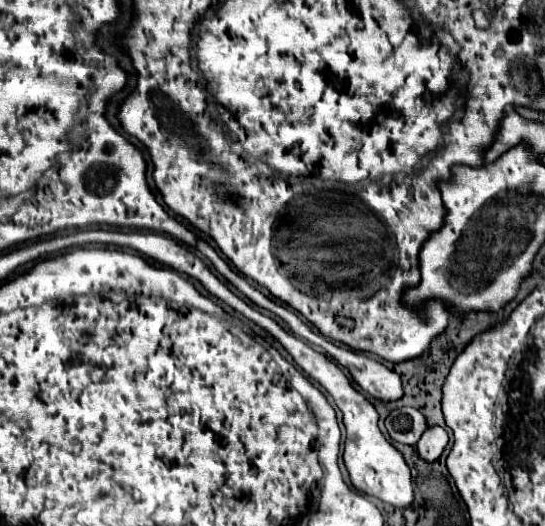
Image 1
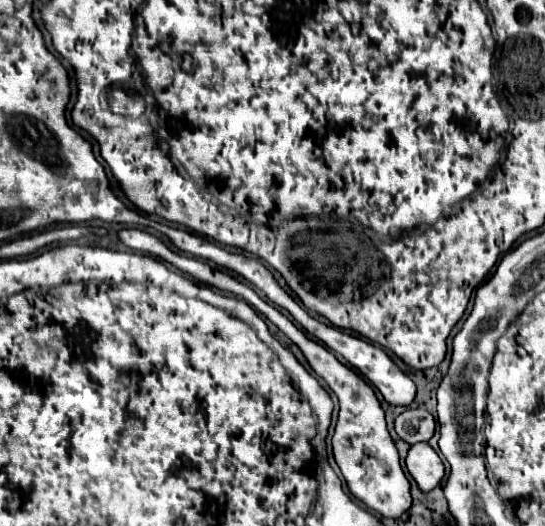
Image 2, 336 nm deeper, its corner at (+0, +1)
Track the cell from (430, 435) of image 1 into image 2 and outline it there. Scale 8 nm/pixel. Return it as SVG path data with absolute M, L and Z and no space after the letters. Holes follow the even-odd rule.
M415 443L407 453L407 469L421 491L431 491L445 475L443 461L429 443Z

